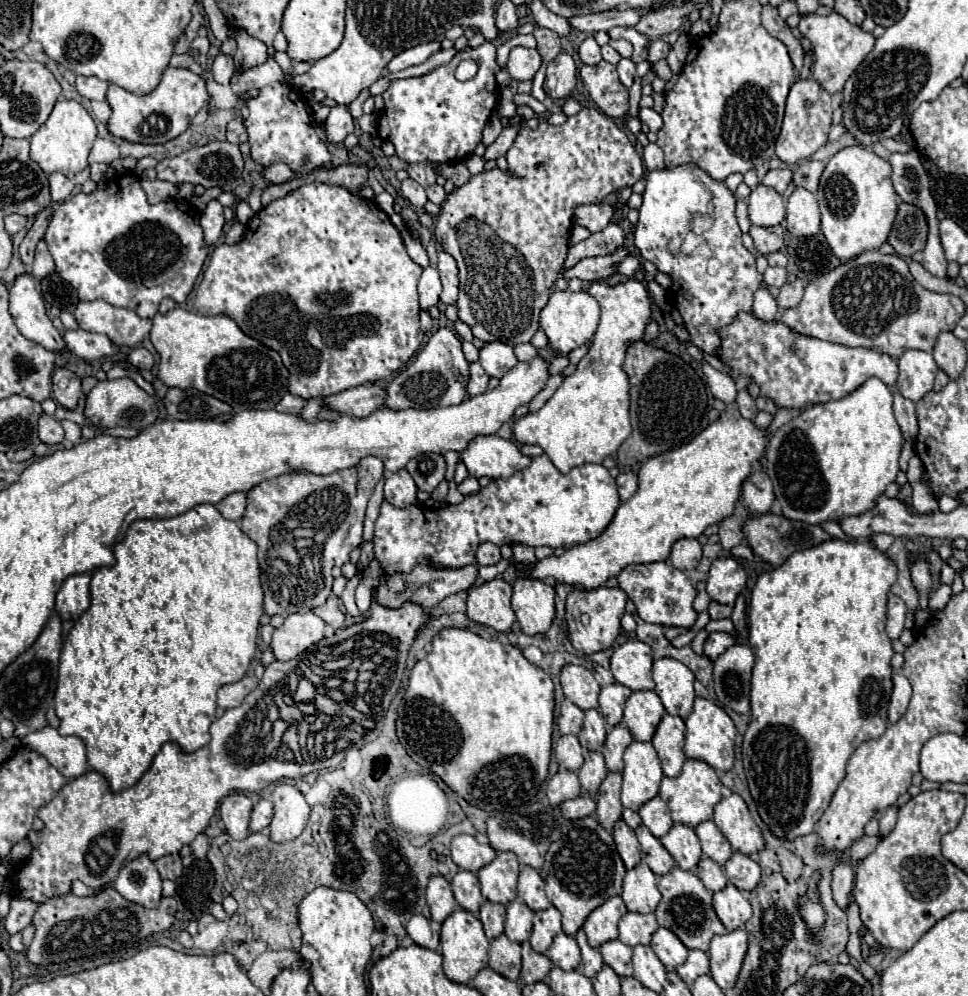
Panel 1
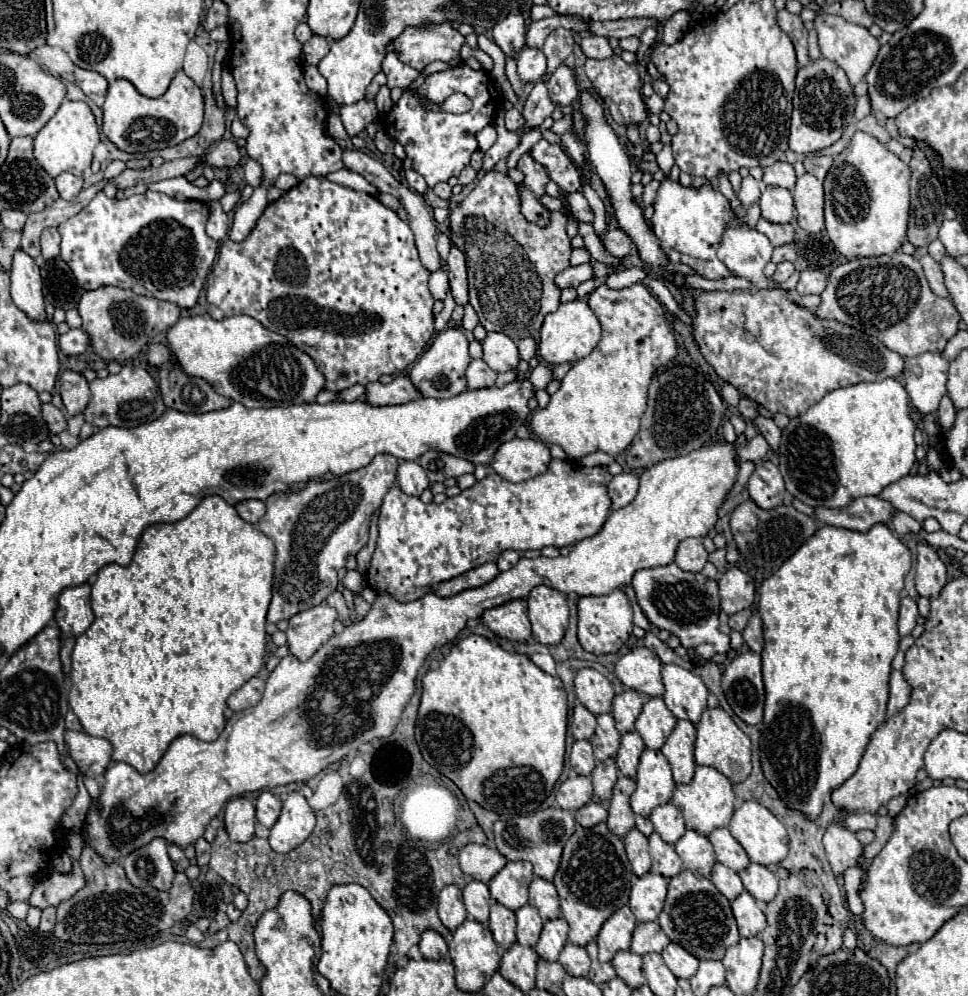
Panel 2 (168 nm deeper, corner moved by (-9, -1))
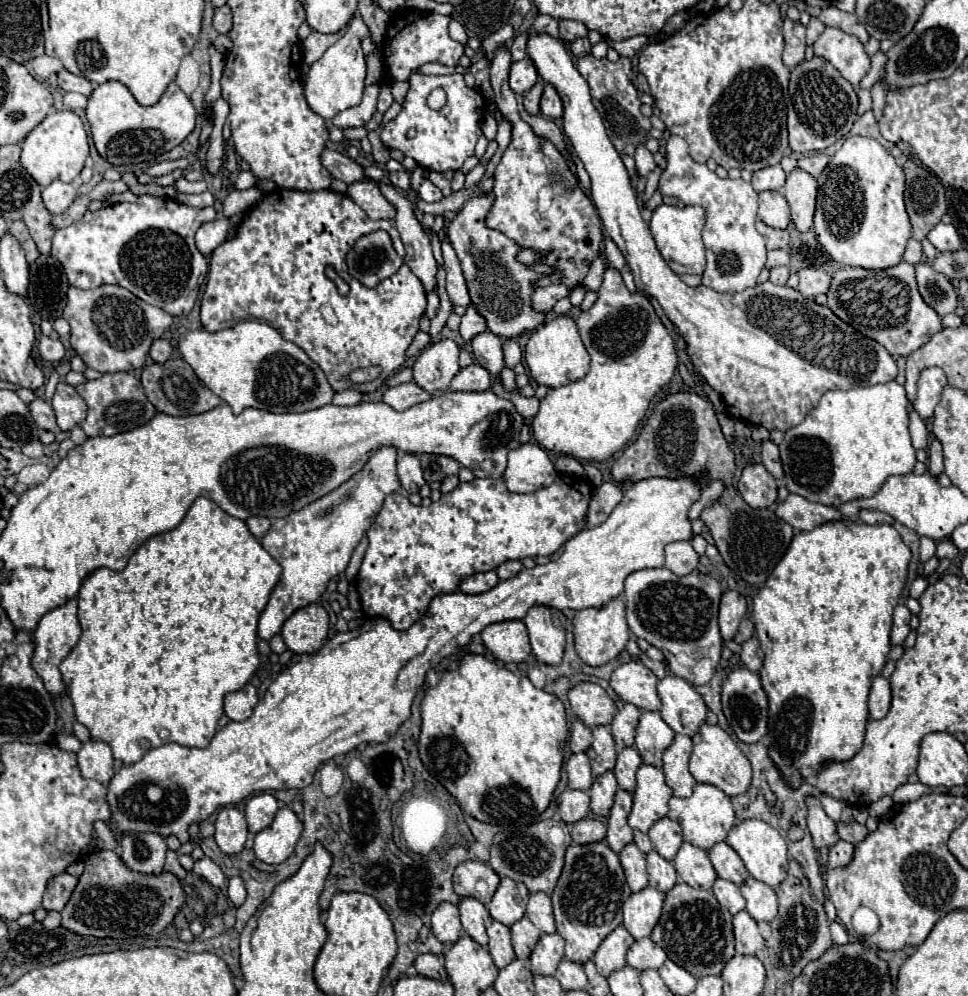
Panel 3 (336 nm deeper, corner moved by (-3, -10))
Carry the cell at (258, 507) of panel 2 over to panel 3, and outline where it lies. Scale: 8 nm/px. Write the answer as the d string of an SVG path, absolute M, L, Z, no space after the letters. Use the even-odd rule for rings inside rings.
M253 516L253 518L245 520L245 522L247 522L247 526L249 526L251 534L253 534L253 536L257 536L257 538L263 538L263 536L267 534L267 530L271 528L271 520L269 520L269 518L259 518L259 516Z

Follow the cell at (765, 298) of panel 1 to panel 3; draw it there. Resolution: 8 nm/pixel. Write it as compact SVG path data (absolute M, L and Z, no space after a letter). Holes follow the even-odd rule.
M671 136L665 146L667 154L667 166L659 178L659 192L663 196L673 196L681 200L687 206L703 206L705 208L705 228L703 228L703 244L705 244L705 258L707 266L703 272L703 284L717 290L717 292L743 292L745 288L753 288L757 284L757 276L765 266L765 240L755 230L757 220L757 192L753 186L745 180L731 180L731 178L719 178L715 172L711 172L705 164L695 162L689 152L687 144L681 136Z

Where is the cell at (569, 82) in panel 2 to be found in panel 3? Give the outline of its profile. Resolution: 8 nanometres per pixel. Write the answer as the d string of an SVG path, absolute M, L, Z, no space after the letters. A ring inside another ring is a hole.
M551 84L545 86L543 96L541 96L541 116L547 116L551 120L559 120L563 116L561 98L559 98L557 90Z

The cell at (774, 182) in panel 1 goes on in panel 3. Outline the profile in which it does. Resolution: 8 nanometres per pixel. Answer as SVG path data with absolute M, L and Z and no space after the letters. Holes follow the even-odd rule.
M769 166L763 170L757 170L751 178L751 186L761 192L761 190L783 190L787 180L787 174L783 172L783 168L777 166Z

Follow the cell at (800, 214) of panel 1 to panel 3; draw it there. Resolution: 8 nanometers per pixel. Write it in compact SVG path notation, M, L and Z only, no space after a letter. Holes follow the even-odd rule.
M795 168L787 174L783 196L791 206L791 218L799 232L805 232L813 226L817 198L817 182L809 172Z

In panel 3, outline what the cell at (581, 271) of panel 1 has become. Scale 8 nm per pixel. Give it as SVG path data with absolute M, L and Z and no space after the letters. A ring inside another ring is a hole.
M561 282L549 284L545 288L535 288L531 296L531 308L535 312L549 312L557 300L567 298L567 296L569 296L569 288Z

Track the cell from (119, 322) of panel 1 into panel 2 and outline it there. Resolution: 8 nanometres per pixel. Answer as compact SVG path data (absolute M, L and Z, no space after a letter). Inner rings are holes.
M99 287L95 291L85 291L77 309L83 319L83 331L87 331L93 337L91 345L95 353L107 361L115 359L119 363L141 355L143 347L157 333L167 331L181 317L181 309L175 303L147 299L119 287Z

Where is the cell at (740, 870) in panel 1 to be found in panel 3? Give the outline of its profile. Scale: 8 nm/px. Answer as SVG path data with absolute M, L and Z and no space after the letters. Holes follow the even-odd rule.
M749 876L741 884L741 892L747 900L747 912L753 920L771 922L777 916L777 896L771 886Z

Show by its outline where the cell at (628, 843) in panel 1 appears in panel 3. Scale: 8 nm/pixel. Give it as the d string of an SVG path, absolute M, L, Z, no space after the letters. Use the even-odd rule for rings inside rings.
M631 842L619 852L627 884L633 892L639 892L647 886L647 870L645 870L645 854Z

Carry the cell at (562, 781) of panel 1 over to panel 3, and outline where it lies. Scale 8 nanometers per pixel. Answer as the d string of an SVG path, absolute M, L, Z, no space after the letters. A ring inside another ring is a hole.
M565 790L557 798L557 816L565 824L575 824L589 816L589 794L583 790Z

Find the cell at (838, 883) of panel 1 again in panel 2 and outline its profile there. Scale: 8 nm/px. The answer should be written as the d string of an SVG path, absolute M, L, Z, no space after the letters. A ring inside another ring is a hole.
M829 825L823 837L823 845L831 863L831 869L837 877L845 873L845 869L859 863L863 857L863 845L857 841L855 833L847 831L841 825Z

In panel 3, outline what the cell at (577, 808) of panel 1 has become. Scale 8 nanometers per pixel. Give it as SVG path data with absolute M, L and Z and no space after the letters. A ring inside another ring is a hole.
M585 818L573 824L571 838L575 844L593 844L605 840L605 824L595 818Z

